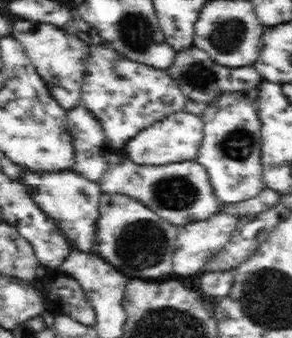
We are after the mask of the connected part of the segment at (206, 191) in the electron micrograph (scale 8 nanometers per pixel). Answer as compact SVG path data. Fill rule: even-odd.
M115 152L107 155L109 167L97 181L101 194L123 193L149 206L155 214L163 217L168 223L185 226L193 221L209 219L221 210L223 203L213 191L207 168L196 159L167 165L141 165L126 155Z

